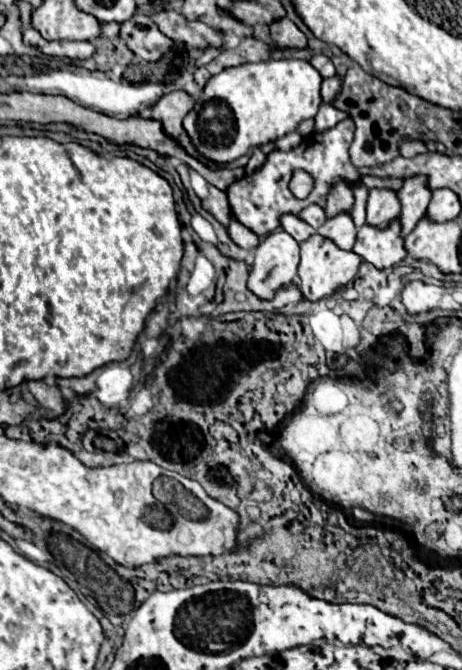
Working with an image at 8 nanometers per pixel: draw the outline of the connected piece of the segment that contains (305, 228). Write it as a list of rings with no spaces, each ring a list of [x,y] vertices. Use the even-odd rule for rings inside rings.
[[[286,214],[282,216],[282,228],[296,240],[296,242],[304,242],[308,240],[308,236],[316,234],[316,230],[308,224],[304,224],[298,216],[292,216],[292,214]]]

